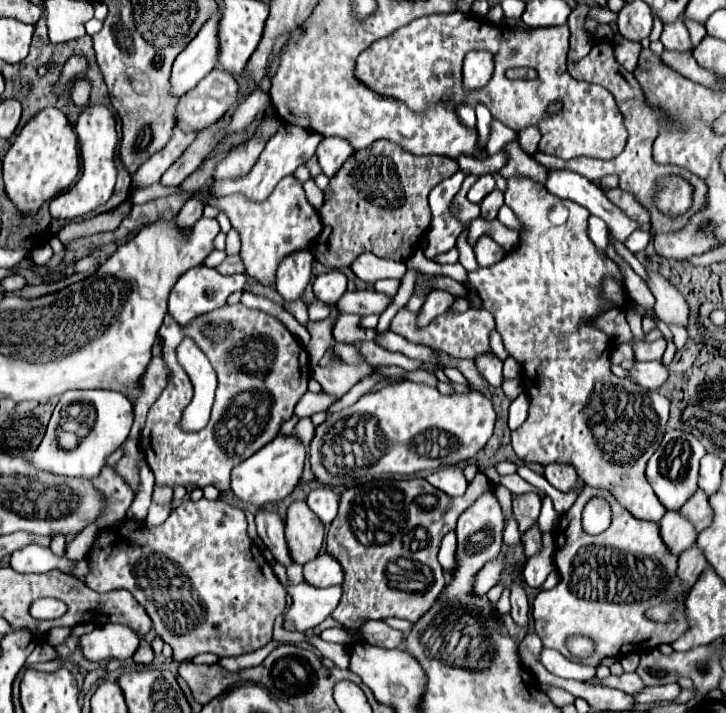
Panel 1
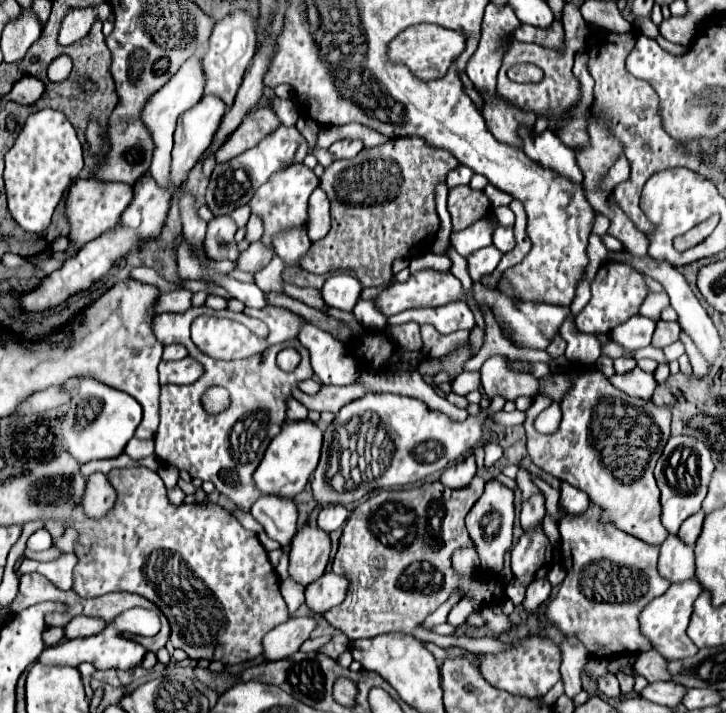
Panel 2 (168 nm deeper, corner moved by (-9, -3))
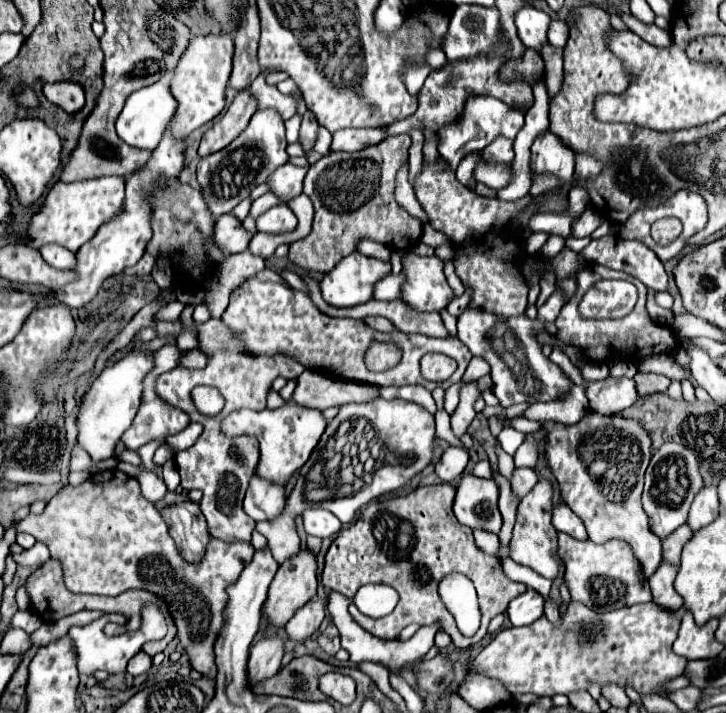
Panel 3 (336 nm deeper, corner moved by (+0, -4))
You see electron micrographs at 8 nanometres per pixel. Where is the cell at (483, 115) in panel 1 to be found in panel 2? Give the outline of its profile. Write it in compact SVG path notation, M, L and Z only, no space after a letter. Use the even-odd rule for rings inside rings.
M489 2L482 19L482 38L478 50L468 62L468 78L474 82L480 94L494 100L496 96L496 76L500 70L502 56L506 52L504 36L512 34L518 26L518 18L512 6L494 6Z

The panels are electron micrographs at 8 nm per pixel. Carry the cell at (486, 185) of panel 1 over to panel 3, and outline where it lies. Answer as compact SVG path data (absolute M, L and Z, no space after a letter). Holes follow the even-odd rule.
M469 153L469 155L465 155L465 157L461 159L461 163L459 163L459 167L457 167L457 179L459 179L463 185L469 183L471 173L473 173L477 161L479 161L479 159L477 159L477 153Z

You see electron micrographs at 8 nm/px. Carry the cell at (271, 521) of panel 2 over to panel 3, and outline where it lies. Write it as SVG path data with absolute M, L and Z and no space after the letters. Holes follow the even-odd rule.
M253 475L245 495L245 513L255 521L275 519L285 507L285 487Z

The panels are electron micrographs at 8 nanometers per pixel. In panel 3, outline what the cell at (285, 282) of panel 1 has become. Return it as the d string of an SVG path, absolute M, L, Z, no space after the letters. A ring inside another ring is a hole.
M285 203L275 205L257 217L257 231L263 233L287 233L293 231L295 227L297 227L297 217Z

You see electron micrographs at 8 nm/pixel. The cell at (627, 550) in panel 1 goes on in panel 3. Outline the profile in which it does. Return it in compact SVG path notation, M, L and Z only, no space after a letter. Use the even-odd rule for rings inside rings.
M559 533L559 557L565 563L565 583L569 585L571 599L585 603L593 611L611 611L651 601L651 589L645 577L641 577L637 557L631 547L619 539L597 545L593 541L577 541Z

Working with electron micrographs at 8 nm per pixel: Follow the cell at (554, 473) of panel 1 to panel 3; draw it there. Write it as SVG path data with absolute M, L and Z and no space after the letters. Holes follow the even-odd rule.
M565 503L553 507L553 525L559 533L567 533L573 539L587 539L587 531L583 521L573 515L573 511L569 511L569 507L565 507Z

